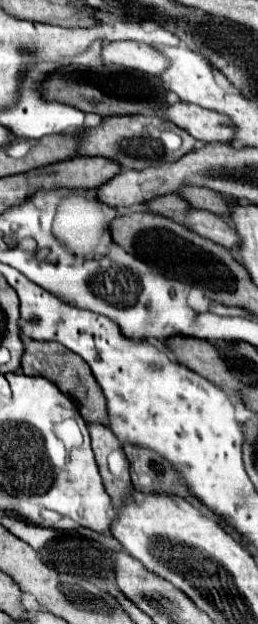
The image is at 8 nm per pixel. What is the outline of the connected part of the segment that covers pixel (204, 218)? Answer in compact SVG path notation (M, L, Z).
M197 208L187 210L187 214L183 214L183 224L193 232L197 232L199 236L209 238L225 248L235 248L239 244L237 232L221 216L211 214L207 210L197 210Z

